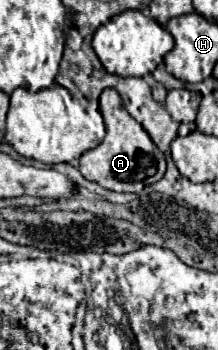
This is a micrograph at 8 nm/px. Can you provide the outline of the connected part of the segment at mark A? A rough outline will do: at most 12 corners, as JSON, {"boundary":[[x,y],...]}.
{"boundary":[[114,88],[100,94],[102,144],[80,174],[114,192],[140,192],[166,172],[164,154]]}

